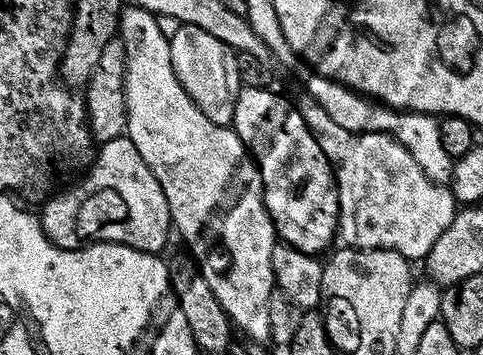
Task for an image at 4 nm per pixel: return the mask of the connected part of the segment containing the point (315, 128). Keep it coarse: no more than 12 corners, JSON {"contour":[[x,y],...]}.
{"contour":[[299,114],[331,165],[338,237],[426,259],[457,203],[388,134]]}

